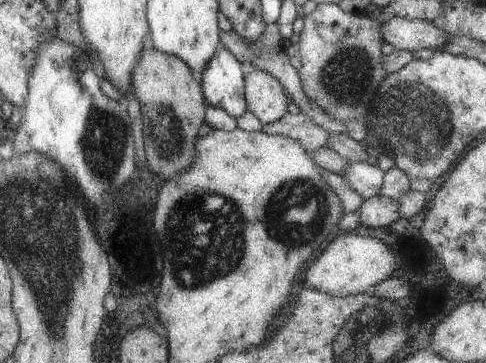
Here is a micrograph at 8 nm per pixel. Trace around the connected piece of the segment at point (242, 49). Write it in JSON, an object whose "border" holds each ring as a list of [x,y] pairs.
{"border":[[[275,22],[274,24],[269,24],[265,33],[255,41],[245,39],[245,37],[239,35],[234,29],[230,32],[222,31],[221,46],[226,47],[231,53],[234,53],[235,57],[238,57],[239,61],[242,62],[246,68],[265,70],[266,72],[272,73],[273,77],[280,79],[283,87],[285,87],[285,90],[290,95],[290,100],[297,104],[301,112],[311,116],[311,119],[314,119],[324,129],[327,129],[330,133],[346,133],[347,125],[343,125],[343,122],[340,120],[329,117],[329,115],[327,115],[323,109],[320,110],[305,93],[300,70],[295,69],[295,67],[291,65],[291,57],[289,57],[285,49],[283,49],[281,39],[280,25]]]}

